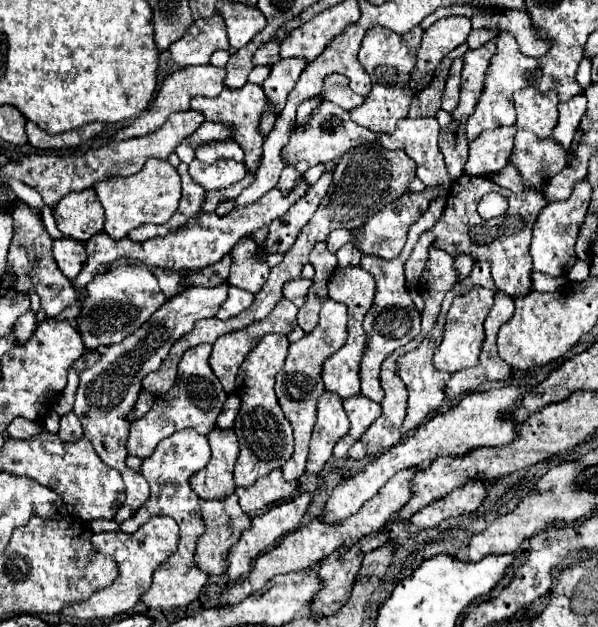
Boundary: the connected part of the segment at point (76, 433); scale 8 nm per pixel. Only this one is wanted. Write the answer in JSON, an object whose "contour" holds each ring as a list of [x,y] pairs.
{"contour":[[[74,412],[66,414],[60,418],[60,430],[58,430],[58,436],[62,440],[78,440],[82,434],[82,424],[78,420],[78,416]]]}

